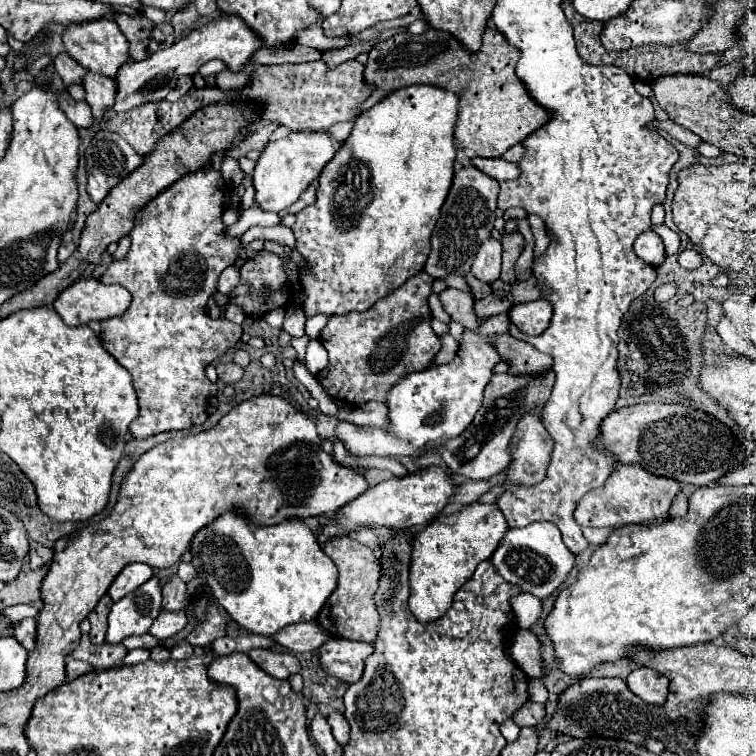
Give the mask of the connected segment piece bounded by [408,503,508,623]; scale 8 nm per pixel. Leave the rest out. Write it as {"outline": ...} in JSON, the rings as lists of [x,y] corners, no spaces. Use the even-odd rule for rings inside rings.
{"outline":[[[466,505],[452,515],[438,515],[420,529],[410,555],[410,599],[408,607],[420,623],[430,623],[446,615],[456,591],[472,577],[478,563],[486,561],[498,547],[506,521],[498,505]]]}

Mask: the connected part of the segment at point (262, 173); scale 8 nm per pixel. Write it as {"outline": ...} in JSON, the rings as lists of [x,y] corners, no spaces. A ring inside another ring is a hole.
{"outline":[[[294,131],[282,139],[270,141],[262,151],[252,175],[252,185],[256,189],[256,205],[262,211],[274,213],[280,213],[282,209],[294,205],[300,199],[302,191],[306,191],[306,187],[318,179],[324,165],[334,157],[334,153],[336,151],[332,145],[332,137],[328,133]]]}

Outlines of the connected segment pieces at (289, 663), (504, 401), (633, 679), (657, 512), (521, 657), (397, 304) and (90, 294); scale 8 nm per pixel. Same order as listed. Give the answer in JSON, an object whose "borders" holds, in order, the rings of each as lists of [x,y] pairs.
{"borders":[[[[252,649],[248,657],[270,677],[276,679],[288,679],[290,675],[300,671],[298,659],[288,651],[276,651],[276,649]]],[[[548,373],[544,377],[492,375],[486,385],[484,401],[476,413],[474,423],[470,423],[470,427],[462,435],[446,441],[438,449],[446,465],[450,467],[452,475],[464,477],[468,481],[488,481],[494,475],[502,473],[510,463],[510,455],[506,449],[514,435],[518,419],[528,411],[532,411],[534,407],[546,403],[550,397],[552,385],[554,385],[554,373]]],[[[650,667],[634,669],[626,679],[630,691],[652,705],[662,705],[668,695],[668,679]]],[[[618,465],[608,481],[586,493],[574,511],[574,519],[580,527],[622,527],[628,523],[648,523],[656,519],[668,519],[668,509],[680,485],[674,479],[658,479],[642,467],[622,467]]],[[[516,631],[512,657],[528,677],[540,677],[540,643],[530,631]]],[[[422,271],[368,311],[330,317],[318,337],[320,343],[326,345],[330,363],[318,373],[318,381],[332,399],[352,405],[362,405],[372,399],[384,401],[394,381],[432,365],[434,355],[440,351],[440,339],[430,327],[432,311],[428,307],[428,297],[432,293],[432,283],[434,277]]],[[[80,279],[68,285],[54,309],[66,325],[86,325],[90,321],[104,321],[122,315],[130,305],[130,293],[120,285],[104,285],[98,279]]]]}

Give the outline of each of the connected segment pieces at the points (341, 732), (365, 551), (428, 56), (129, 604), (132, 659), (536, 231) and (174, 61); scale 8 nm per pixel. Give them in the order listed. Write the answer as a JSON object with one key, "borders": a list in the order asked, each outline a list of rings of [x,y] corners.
{"borders":[[[[334,711],[332,715],[328,715],[328,723],[330,723],[330,727],[332,727],[334,739],[336,739],[342,747],[346,747],[346,741],[348,741],[348,723],[346,723],[346,717],[344,717],[342,713]]],[[[350,537],[328,541],[324,547],[324,553],[334,561],[340,575],[338,575],[336,591],[328,597],[326,605],[318,613],[316,621],[320,623],[320,627],[324,627],[334,637],[374,643],[378,629],[380,629],[380,615],[378,615],[376,603],[374,603],[374,595],[378,591],[378,583],[382,577],[380,559],[374,555],[372,549],[360,545],[358,541],[354,541]]],[[[494,27],[486,29],[478,55],[466,53],[452,35],[428,29],[422,35],[398,33],[376,43],[364,67],[364,81],[370,83],[374,91],[384,93],[380,99],[416,83],[454,91],[460,99],[454,139],[468,153],[498,159],[514,143],[520,143],[526,135],[530,135],[530,131],[538,129],[540,123],[546,123],[546,111],[542,111],[542,107],[534,107],[526,91],[522,91],[522,83],[518,83],[518,77],[514,75],[516,63],[518,49],[510,47],[506,39],[494,31]]],[[[156,577],[140,585],[112,605],[108,615],[108,643],[120,643],[124,637],[142,635],[150,629],[162,609],[162,587]]],[[[137,648],[130,650],[124,658],[125,665],[133,665],[144,662],[150,658],[150,650]]],[[[529,215],[528,221],[535,238],[534,255],[542,255],[542,251],[548,247],[544,222],[537,215]]],[[[220,17],[212,23],[208,23],[206,27],[192,31],[188,37],[176,41],[172,47],[156,51],[154,55],[146,57],[144,61],[124,63],[114,77],[114,81],[118,85],[116,101],[108,109],[106,115],[124,113],[124,111],[140,107],[144,103],[158,103],[158,101],[166,99],[166,95],[176,87],[176,81],[180,75],[194,75],[198,71],[198,67],[210,59],[220,59],[228,65],[230,71],[240,71],[256,49],[260,49],[258,37],[240,19]]]]}

